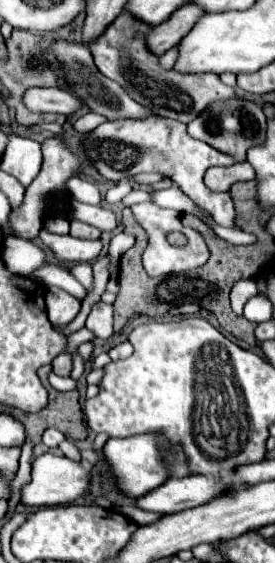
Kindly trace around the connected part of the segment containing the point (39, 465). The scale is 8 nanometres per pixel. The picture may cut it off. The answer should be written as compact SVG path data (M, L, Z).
M44 453L34 459L32 463L32 481L22 487L22 503L32 505L32 507L42 507L42 505L72 505L76 499L84 497L90 489L92 481L92 471L84 469L80 461L72 461L64 455L52 455Z

